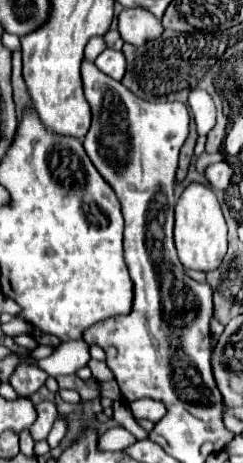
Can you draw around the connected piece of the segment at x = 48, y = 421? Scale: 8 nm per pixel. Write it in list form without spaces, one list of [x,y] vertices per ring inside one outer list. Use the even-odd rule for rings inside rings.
[[[53,401],[37,403],[35,411],[37,411],[37,419],[31,425],[31,435],[33,435],[35,441],[41,441],[41,439],[47,439],[47,435],[53,429],[53,424],[58,418],[59,413]]]

